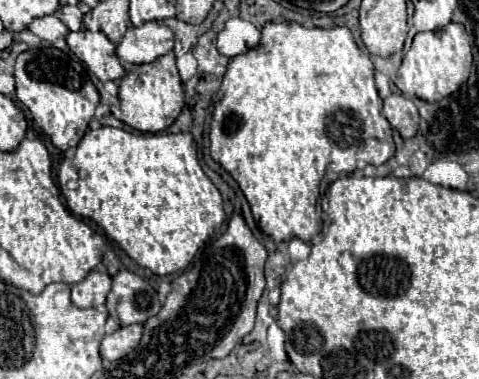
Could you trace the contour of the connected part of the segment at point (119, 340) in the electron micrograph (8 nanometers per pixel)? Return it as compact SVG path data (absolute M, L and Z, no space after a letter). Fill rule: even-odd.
M130 324L118 328L114 334L108 334L100 344L100 356L104 360L116 362L130 354L142 338L142 324Z

